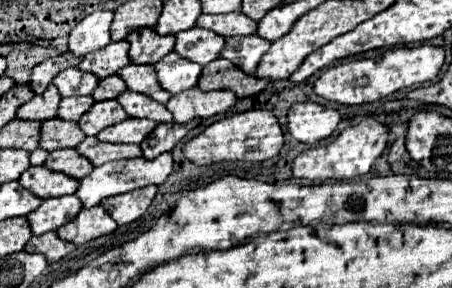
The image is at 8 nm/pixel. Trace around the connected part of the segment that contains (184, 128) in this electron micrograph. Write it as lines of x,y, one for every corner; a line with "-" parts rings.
192,120
190,124
178,124
178,122
156,124
152,134
148,134
148,138
144,138
144,142
140,144
142,152
144,152
142,156
152,160
152,158
160,156
162,152
170,152
198,124
200,124
200,120

